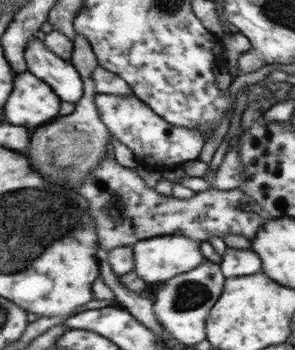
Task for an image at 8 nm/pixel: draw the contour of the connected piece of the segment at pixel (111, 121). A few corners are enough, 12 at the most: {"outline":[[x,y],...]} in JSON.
{"outline":[[97,93],[112,136],[161,170],[203,158],[203,132],[139,97]]}

